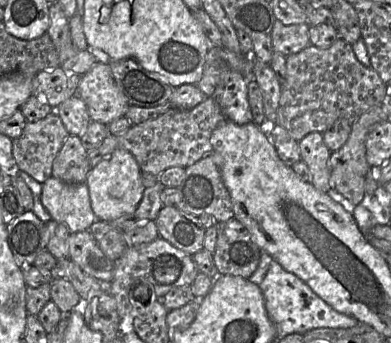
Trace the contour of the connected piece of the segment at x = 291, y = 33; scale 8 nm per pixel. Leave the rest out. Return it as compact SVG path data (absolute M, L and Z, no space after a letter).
M276 20L272 29L273 50L289 56L310 46L308 23L285 25Z

